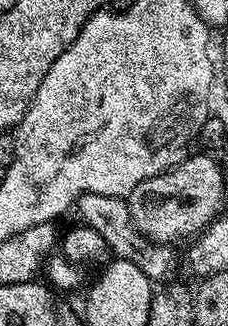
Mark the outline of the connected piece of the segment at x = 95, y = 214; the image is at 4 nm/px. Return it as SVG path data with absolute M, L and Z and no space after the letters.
M82 193L77 202L78 209L78 220L89 226L93 231L97 231L97 235L101 235L101 239L105 239L108 250L118 260L137 263L137 267L141 267L141 271L153 283L163 283L170 278L167 276L175 269L175 253L171 250L174 248L162 241L150 241L148 237L141 235L141 231L137 231L133 219L129 215L129 207L124 198L114 197L113 195Z

